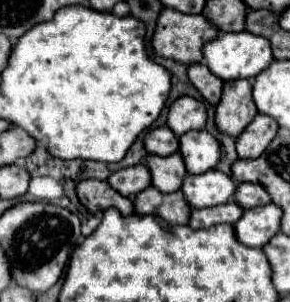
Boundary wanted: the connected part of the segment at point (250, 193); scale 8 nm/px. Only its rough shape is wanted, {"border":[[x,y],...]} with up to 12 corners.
{"border":[[240,183],[234,201],[244,209],[268,205],[262,185]]}

